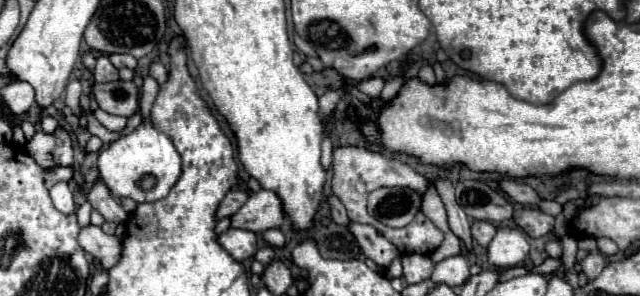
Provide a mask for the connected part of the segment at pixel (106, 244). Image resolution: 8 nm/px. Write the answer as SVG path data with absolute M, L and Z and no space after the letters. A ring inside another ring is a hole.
M89 224L89 226L81 228L79 244L87 254L91 254L93 258L99 258L107 270L119 262L119 256L121 256L119 238L105 234L99 226Z

